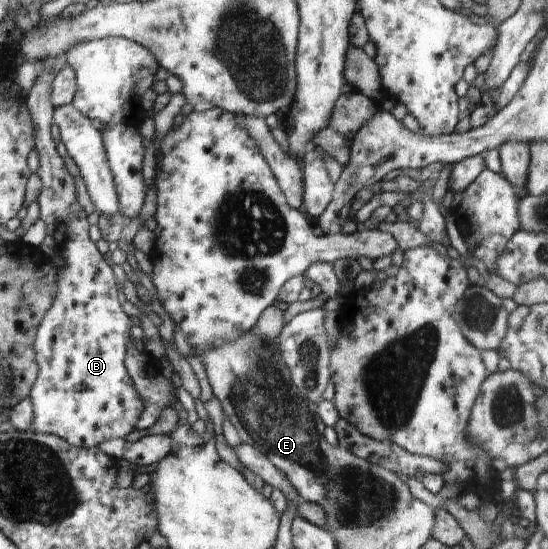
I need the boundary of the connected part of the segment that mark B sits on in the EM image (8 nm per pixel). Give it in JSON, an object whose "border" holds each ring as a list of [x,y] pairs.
{"border":[[[45,58],[37,66],[38,78],[29,91],[28,99],[25,101],[35,125],[35,149],[39,156],[39,169],[37,175],[42,181],[42,190],[38,197],[40,205],[40,218],[49,228],[49,233],[55,235],[58,242],[58,251],[66,261],[66,266],[59,269],[59,281],[57,284],[57,295],[54,304],[42,319],[42,325],[38,327],[34,352],[36,362],[39,363],[38,380],[31,390],[31,400],[35,411],[35,428],[33,432],[42,434],[53,434],[63,438],[72,446],[96,448],[104,440],[109,438],[124,438],[135,430],[142,413],[144,403],[142,397],[133,385],[124,366],[127,353],[127,342],[130,338],[129,330],[133,323],[129,316],[120,309],[118,299],[118,287],[114,273],[110,265],[104,261],[96,245],[88,237],[88,219],[86,213],[78,207],[76,191],[74,191],[74,179],[68,173],[62,157],[56,153],[56,145],[52,141],[51,127],[54,123],[55,105],[51,101],[52,83],[58,73],[61,58]]]}

